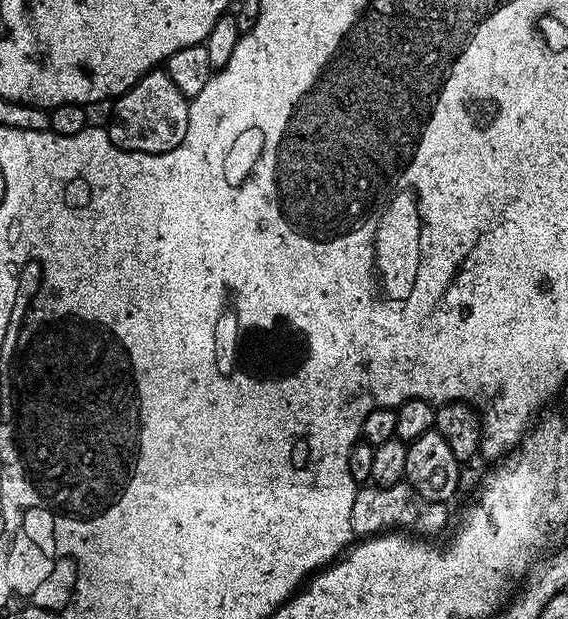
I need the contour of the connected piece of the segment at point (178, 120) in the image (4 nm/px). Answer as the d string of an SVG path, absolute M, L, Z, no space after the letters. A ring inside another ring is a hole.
M164 70L149 72L131 90L112 101L113 113L109 116L107 135L117 148L128 152L159 154L170 152L183 142L189 125L190 97L179 94L179 86L171 82Z

